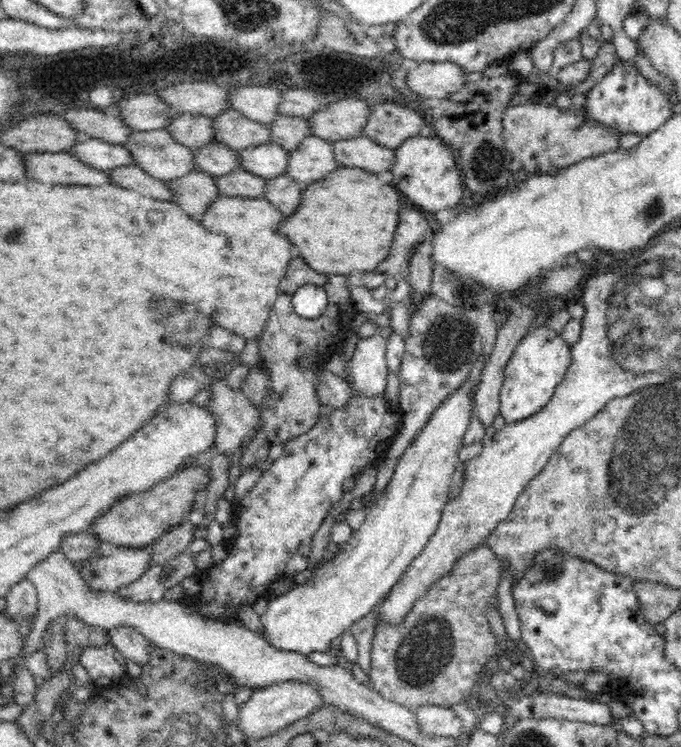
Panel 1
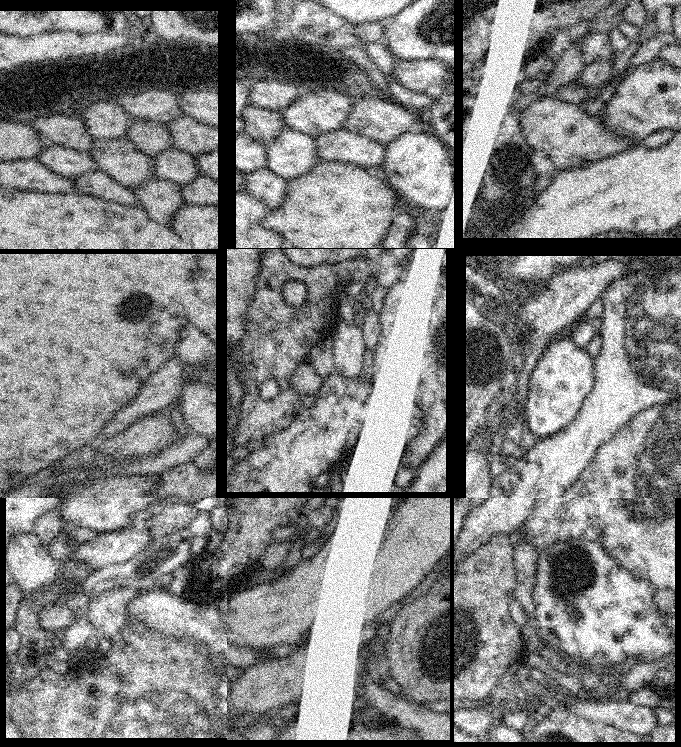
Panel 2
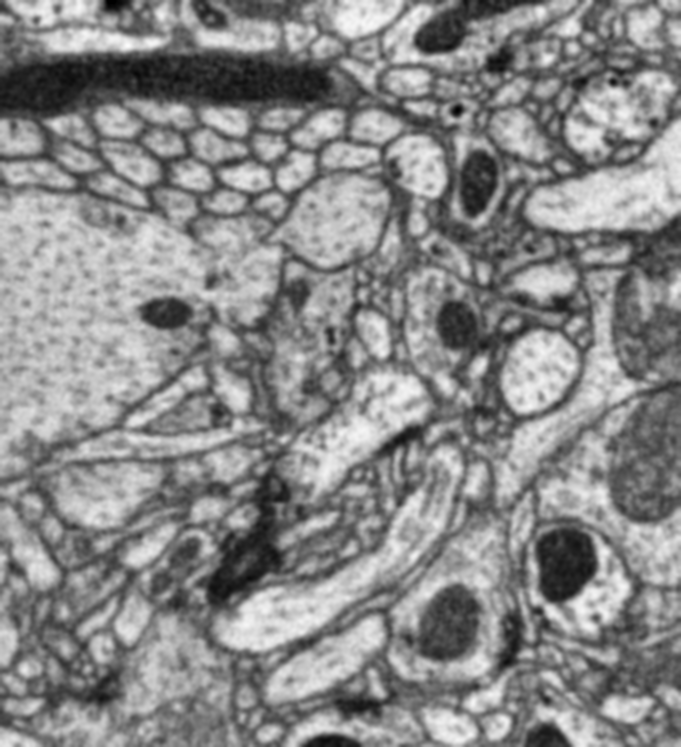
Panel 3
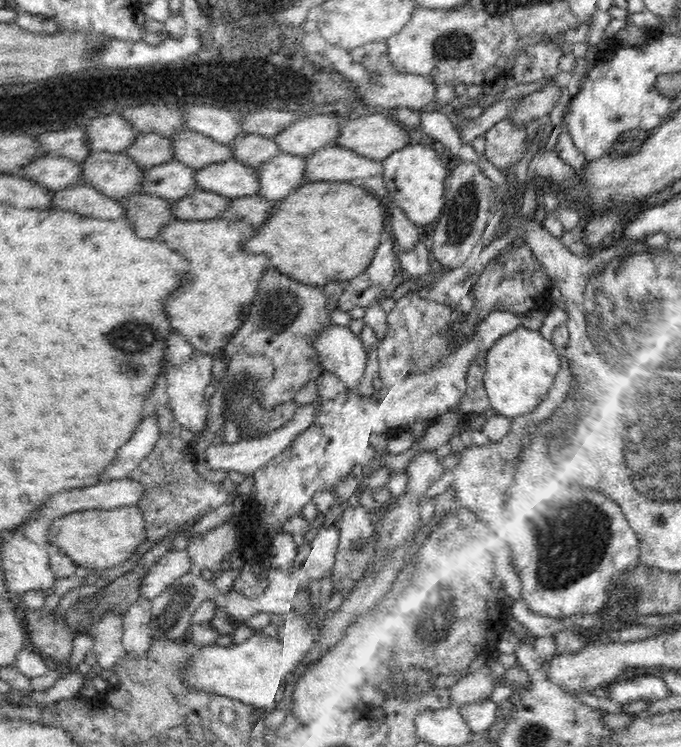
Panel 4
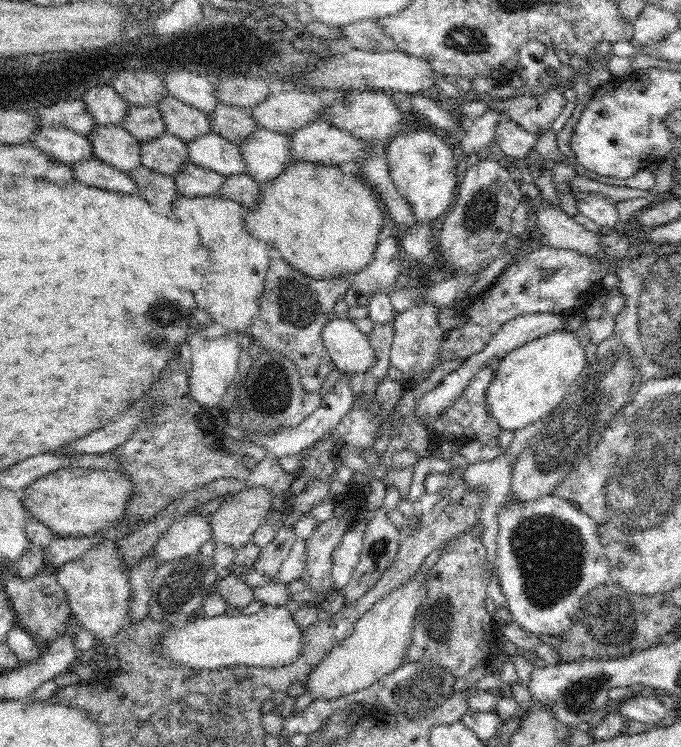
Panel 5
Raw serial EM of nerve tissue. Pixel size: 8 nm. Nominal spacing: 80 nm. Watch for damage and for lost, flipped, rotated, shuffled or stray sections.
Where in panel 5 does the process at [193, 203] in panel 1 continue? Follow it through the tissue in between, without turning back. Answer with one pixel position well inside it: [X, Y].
[160, 193]

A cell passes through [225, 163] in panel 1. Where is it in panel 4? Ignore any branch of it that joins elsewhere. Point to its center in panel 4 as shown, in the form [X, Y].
[171, 180]

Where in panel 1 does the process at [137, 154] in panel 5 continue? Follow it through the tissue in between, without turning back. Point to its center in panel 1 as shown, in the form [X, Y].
[156, 152]

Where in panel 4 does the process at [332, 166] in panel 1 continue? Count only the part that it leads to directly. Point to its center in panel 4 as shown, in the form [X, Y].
[283, 175]

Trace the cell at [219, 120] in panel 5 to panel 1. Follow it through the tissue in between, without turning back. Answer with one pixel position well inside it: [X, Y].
[288, 131]

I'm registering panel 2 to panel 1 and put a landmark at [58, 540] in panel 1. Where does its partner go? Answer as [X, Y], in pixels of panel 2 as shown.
[36, 524]

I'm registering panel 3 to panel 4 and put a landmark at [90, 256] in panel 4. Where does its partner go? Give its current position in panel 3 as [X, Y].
[120, 237]

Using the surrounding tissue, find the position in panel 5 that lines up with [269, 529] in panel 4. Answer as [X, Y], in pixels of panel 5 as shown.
[298, 506]

